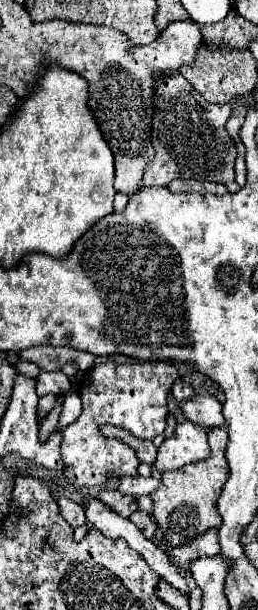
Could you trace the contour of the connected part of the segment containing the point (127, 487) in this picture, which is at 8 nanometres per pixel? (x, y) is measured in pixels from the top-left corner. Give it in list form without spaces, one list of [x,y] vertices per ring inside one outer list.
[[[121,477],[119,493],[121,495],[151,495],[161,485],[155,477]]]

